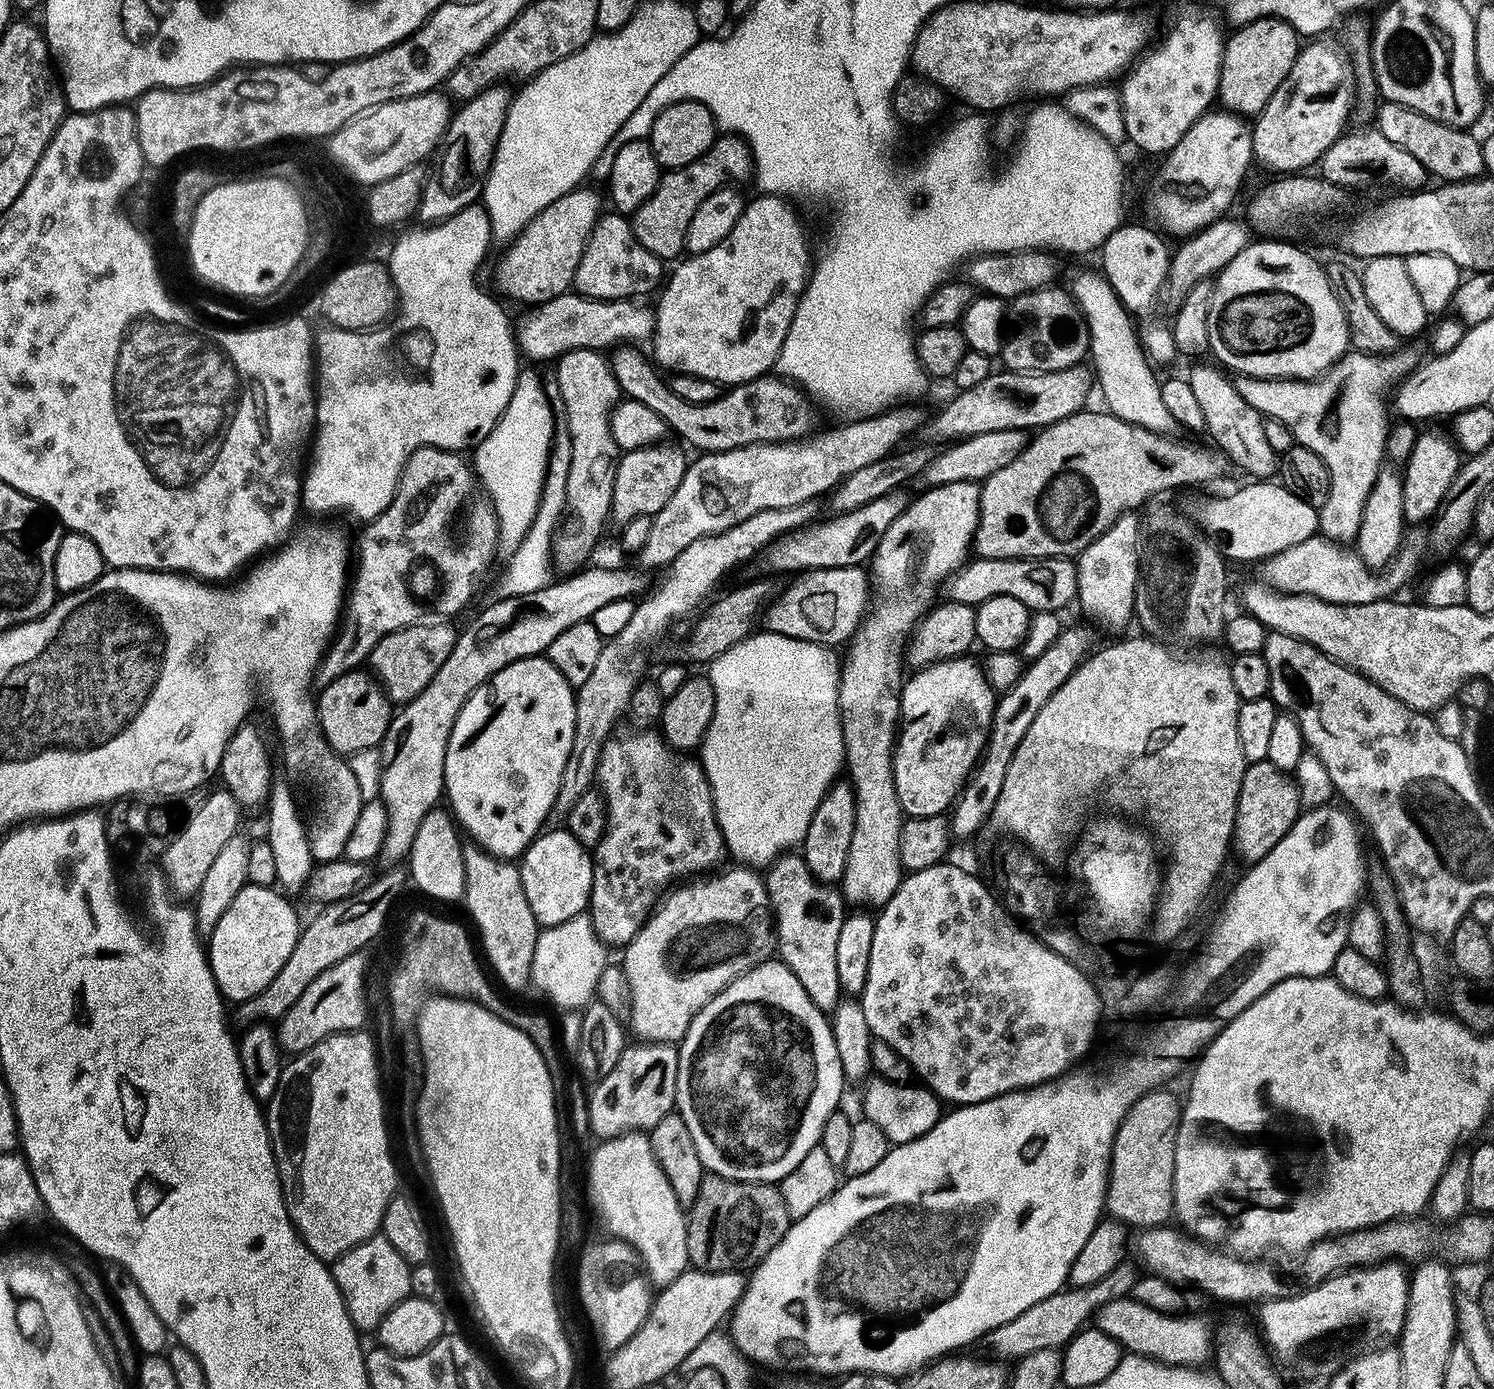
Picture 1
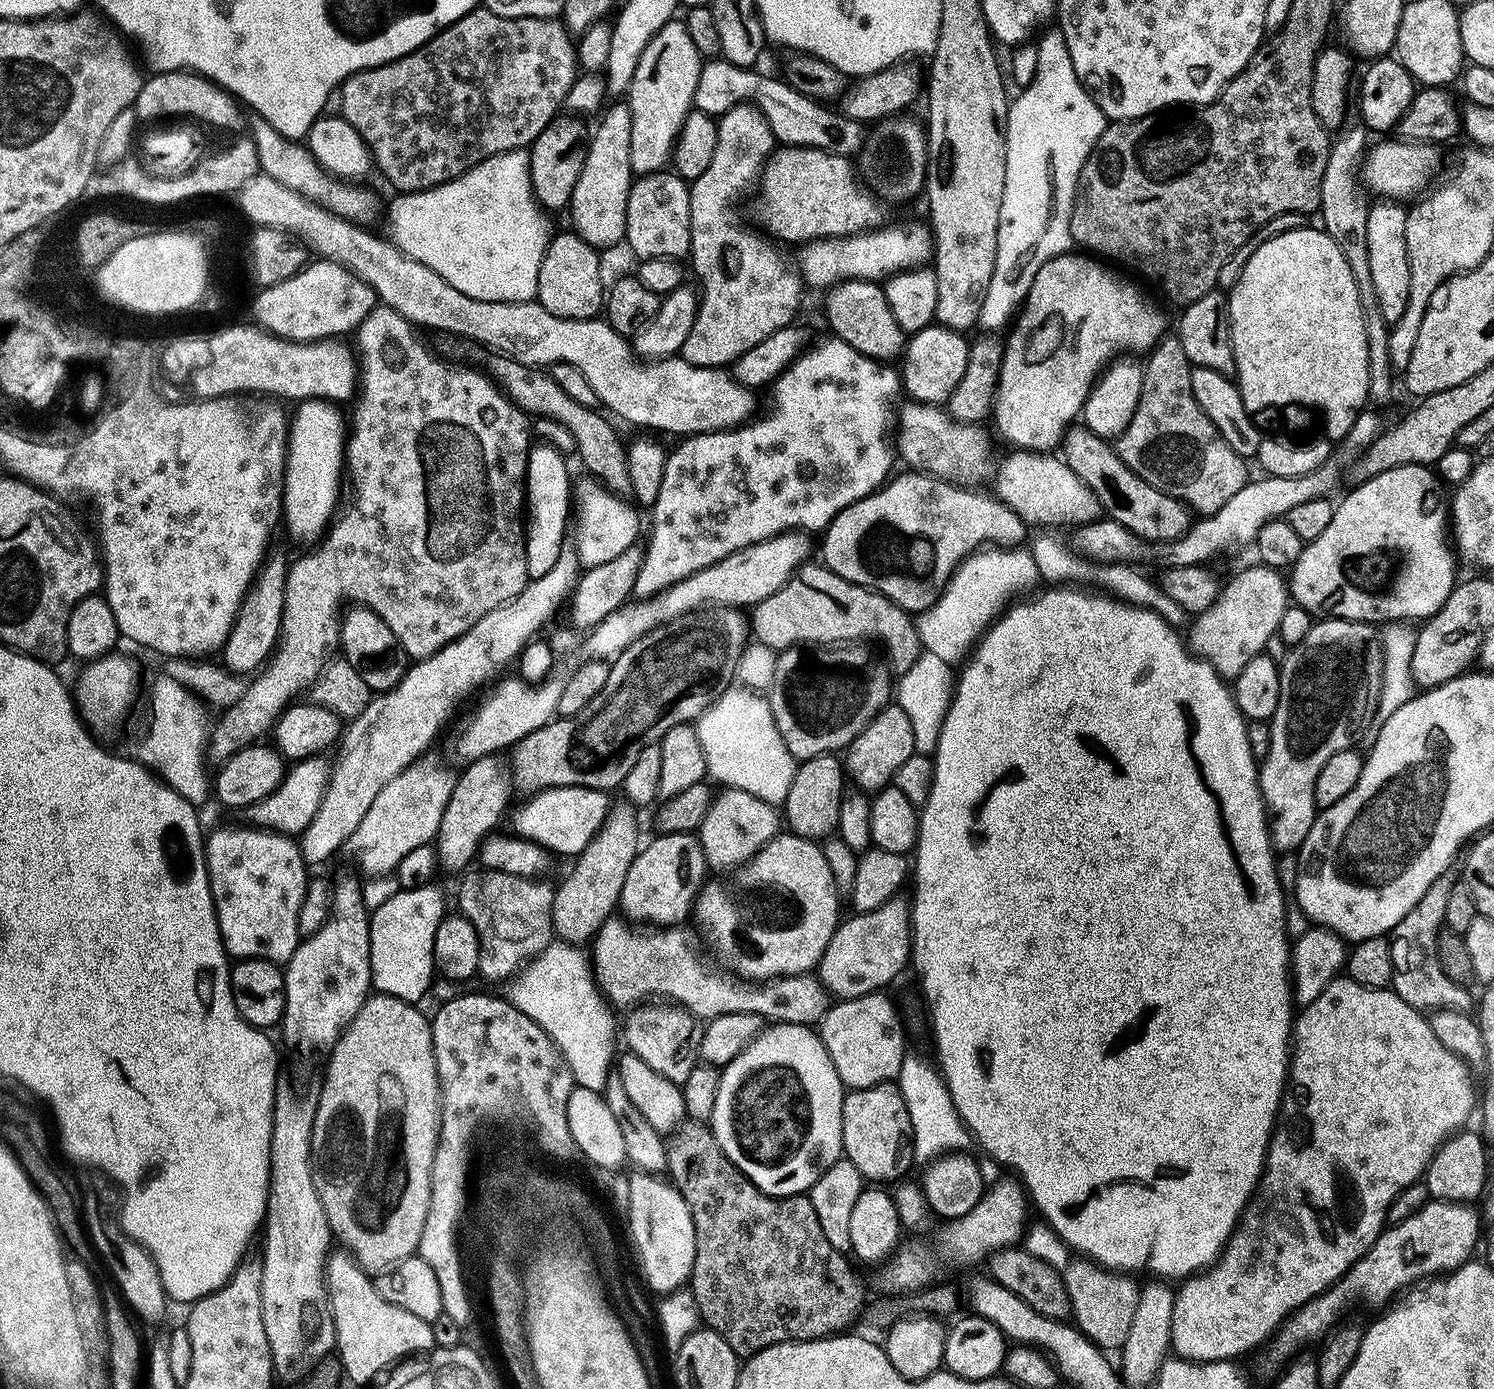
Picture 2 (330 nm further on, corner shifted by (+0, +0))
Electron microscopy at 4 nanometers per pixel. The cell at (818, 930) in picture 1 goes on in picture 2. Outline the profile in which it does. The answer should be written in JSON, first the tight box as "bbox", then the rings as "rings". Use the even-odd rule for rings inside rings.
{"bbox":[782,754,846,842],"rings":[[[836,754],[815,756],[801,760],[790,782],[790,790],[782,805],[782,816],[790,827],[791,835],[817,842],[833,835],[838,826],[838,806],[846,791],[846,773],[841,757]]]}

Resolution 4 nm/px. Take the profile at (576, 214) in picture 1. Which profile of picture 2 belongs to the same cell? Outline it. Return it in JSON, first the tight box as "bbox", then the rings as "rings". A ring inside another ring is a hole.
{"bbox":[570,102,634,250],"rings":[[[624,102],[614,105],[609,112],[608,110],[609,108],[599,117],[600,125],[587,141],[582,174],[578,174],[570,205],[571,227],[597,250],[612,248],[624,240],[626,202],[630,198],[634,179],[630,162],[630,110]]]}

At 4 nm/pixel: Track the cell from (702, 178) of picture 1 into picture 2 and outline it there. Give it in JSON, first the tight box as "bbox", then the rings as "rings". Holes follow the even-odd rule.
{"bbox":[757,147,885,246],"rings":[[[777,147],[760,173],[757,218],[777,241],[790,240],[795,246],[807,241],[850,236],[880,228],[885,223],[884,208],[875,195],[872,197],[856,181],[856,168],[852,162],[847,156],[817,148]]]}

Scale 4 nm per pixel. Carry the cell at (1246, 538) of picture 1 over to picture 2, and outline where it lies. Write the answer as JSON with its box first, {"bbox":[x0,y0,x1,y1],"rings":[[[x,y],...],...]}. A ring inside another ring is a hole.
{"bbox":[1286,464,1458,626],"rings":[[[1407,464],[1398,466],[1394,470],[1386,470],[1369,480],[1361,480],[1355,485],[1356,489],[1345,498],[1339,501],[1334,510],[1334,518],[1330,526],[1326,526],[1323,534],[1318,534],[1318,538],[1307,541],[1302,550],[1302,554],[1296,559],[1290,569],[1290,575],[1286,583],[1291,599],[1298,607],[1302,607],[1316,618],[1331,618],[1333,620],[1362,620],[1373,626],[1383,625],[1385,622],[1423,622],[1429,616],[1435,614],[1450,598],[1453,588],[1458,583],[1456,576],[1456,560],[1453,545],[1450,543],[1450,516],[1446,511],[1446,500],[1440,497],[1441,481],[1431,467],[1423,464]]]}

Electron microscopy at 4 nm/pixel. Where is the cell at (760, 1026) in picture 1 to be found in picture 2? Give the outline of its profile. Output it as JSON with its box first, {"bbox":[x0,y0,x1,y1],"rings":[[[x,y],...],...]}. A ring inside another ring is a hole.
{"bbox":[710,1023,846,1196],"rings":[[[773,1023],[758,1033],[732,1061],[720,1068],[718,1094],[710,1127],[717,1146],[758,1190],[771,1196],[807,1193],[834,1162],[841,1159],[842,1102],[846,1086],[830,1062],[830,1054],[819,1035],[806,1024]]]}

